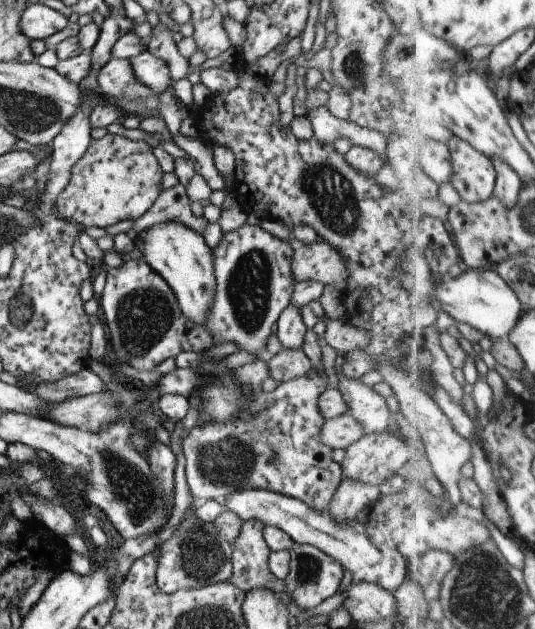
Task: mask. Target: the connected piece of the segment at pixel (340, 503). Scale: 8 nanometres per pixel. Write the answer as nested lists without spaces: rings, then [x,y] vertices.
[[[343,477],[329,504],[329,515],[338,523],[350,523],[360,511],[378,499],[377,487]]]

